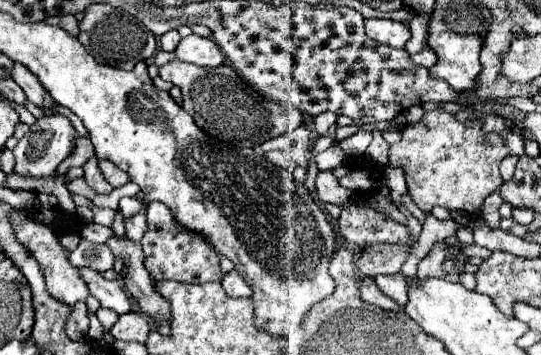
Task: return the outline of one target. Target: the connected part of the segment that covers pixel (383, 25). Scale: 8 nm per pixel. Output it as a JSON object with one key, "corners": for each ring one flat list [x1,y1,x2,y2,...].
{"corners":[[370,18,370,20,364,20,364,24,366,24,366,34,372,40,392,46,392,48,404,48,404,44,410,38,410,30,404,24,394,22,394,20]]}

